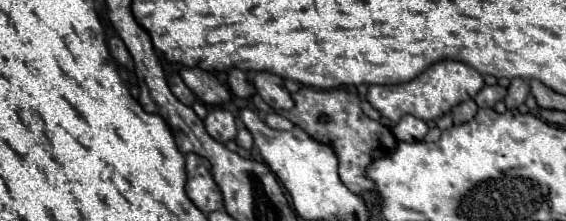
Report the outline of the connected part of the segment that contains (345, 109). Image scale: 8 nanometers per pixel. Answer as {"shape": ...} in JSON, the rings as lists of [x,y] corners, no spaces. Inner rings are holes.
{"shape":[[[301,87],[297,93],[293,93],[293,101],[295,101],[293,109],[281,111],[281,115],[293,121],[297,127],[301,127],[305,133],[309,133],[315,141],[329,145],[333,153],[337,153],[341,183],[351,193],[357,193],[357,195],[367,189],[373,189],[375,185],[373,181],[367,179],[365,169],[371,161],[393,153],[397,147],[397,139],[387,127],[383,127],[379,121],[369,119],[361,111],[357,93],[351,93],[345,89],[321,91],[313,87]],[[321,117],[327,117],[329,123],[321,123]]]}

